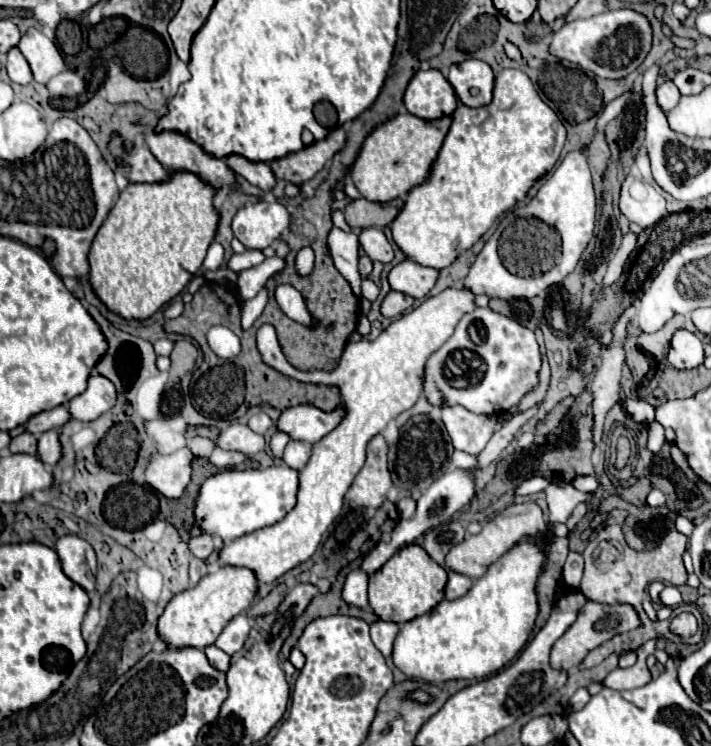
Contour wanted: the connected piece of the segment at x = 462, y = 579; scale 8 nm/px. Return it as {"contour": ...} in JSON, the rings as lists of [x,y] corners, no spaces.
{"contour":[[[448,571],[448,583],[446,583],[446,589],[444,589],[444,597],[448,601],[454,601],[454,599],[466,595],[470,587],[472,587],[472,581],[466,575]]]}

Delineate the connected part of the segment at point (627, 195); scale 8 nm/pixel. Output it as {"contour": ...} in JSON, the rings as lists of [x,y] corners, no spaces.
{"contour":[[[628,175],[622,183],[620,211],[640,227],[654,227],[668,215],[666,199],[644,179]]]}

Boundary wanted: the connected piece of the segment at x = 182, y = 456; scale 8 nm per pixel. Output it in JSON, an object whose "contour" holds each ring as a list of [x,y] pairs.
{"contour":[[[182,447],[170,455],[162,455],[158,451],[152,453],[144,471],[146,483],[164,497],[178,499],[190,483],[192,457],[194,455],[188,447]]]}

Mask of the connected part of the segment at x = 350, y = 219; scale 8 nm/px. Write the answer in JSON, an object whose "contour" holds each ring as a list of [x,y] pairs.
{"contour":[[[364,197],[350,201],[344,209],[346,215],[346,223],[350,227],[386,227],[390,225],[390,221],[394,221],[394,217],[398,215],[398,211],[402,209],[402,199],[392,199],[388,203],[372,203]]]}

